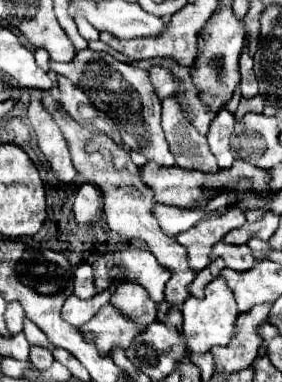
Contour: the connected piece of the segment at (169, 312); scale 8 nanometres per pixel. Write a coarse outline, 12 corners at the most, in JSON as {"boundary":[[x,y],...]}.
{"boundary":[[158,305],[158,319],[164,325],[182,331],[180,309]]}

